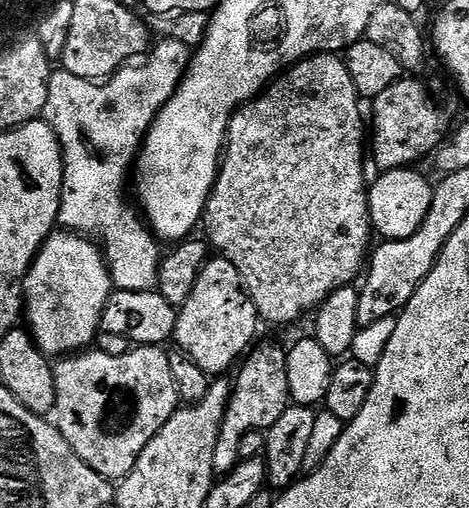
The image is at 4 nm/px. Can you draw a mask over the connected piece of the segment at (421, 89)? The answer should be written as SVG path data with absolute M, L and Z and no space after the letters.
M402 79L391 83L383 95L372 98L371 105L371 161L381 171L416 166L416 161L424 157L426 160L441 146L451 129L448 115L437 106L436 99L429 94L421 79Z

